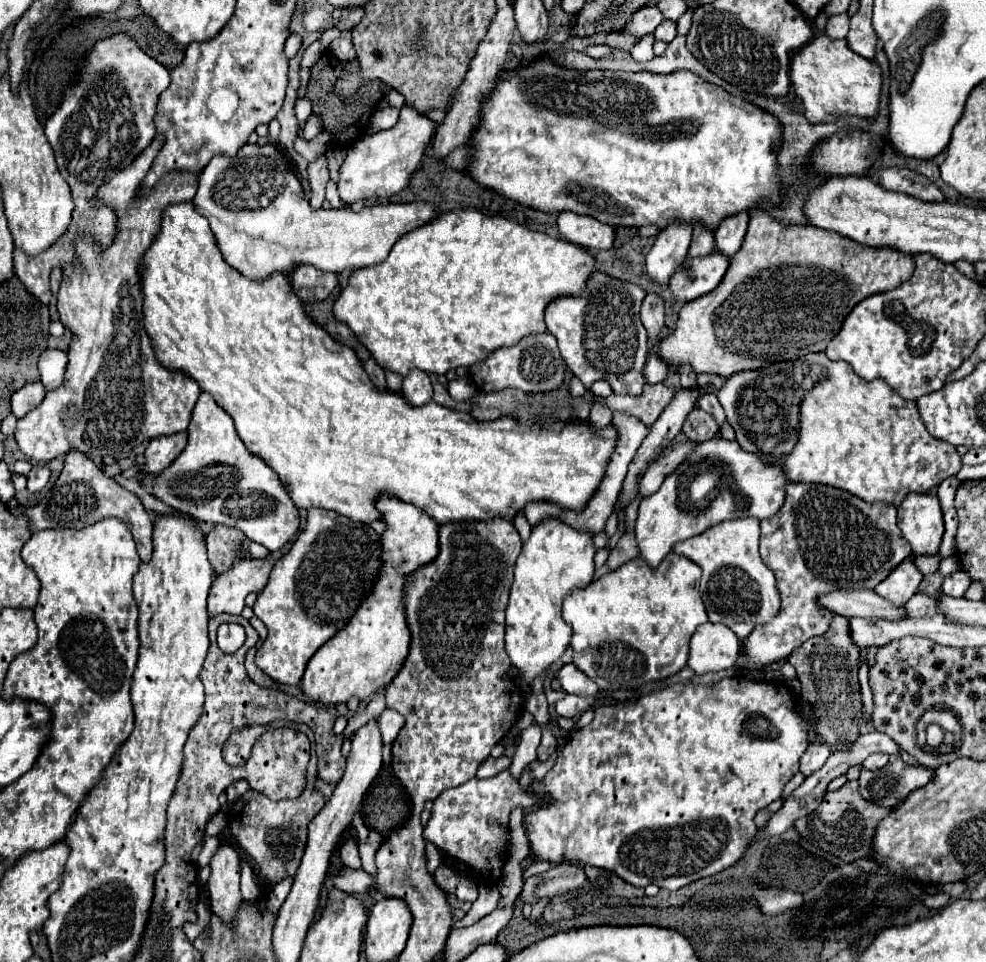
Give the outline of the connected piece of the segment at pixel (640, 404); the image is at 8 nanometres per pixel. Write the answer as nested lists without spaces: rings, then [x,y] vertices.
[[[662,383],[646,385],[644,393],[640,397],[624,397],[624,395],[610,395],[608,399],[602,399],[604,405],[608,405],[612,411],[624,411],[634,417],[638,417],[644,425],[652,425],[664,407],[672,401],[674,391],[668,389]]]

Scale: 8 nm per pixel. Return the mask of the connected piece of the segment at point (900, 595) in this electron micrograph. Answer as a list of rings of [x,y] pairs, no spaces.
[[[910,555],[910,559],[900,563],[874,591],[894,605],[904,605],[918,591],[922,577],[924,575],[914,565],[914,557]]]

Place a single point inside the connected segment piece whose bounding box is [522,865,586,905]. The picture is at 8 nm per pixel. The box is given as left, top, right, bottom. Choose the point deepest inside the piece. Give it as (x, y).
(565, 877)

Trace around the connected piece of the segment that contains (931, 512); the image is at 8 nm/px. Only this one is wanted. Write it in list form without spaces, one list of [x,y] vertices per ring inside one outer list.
[[[908,495],[898,507],[898,527],[912,545],[914,555],[934,555],[944,535],[944,519],[938,497]]]

